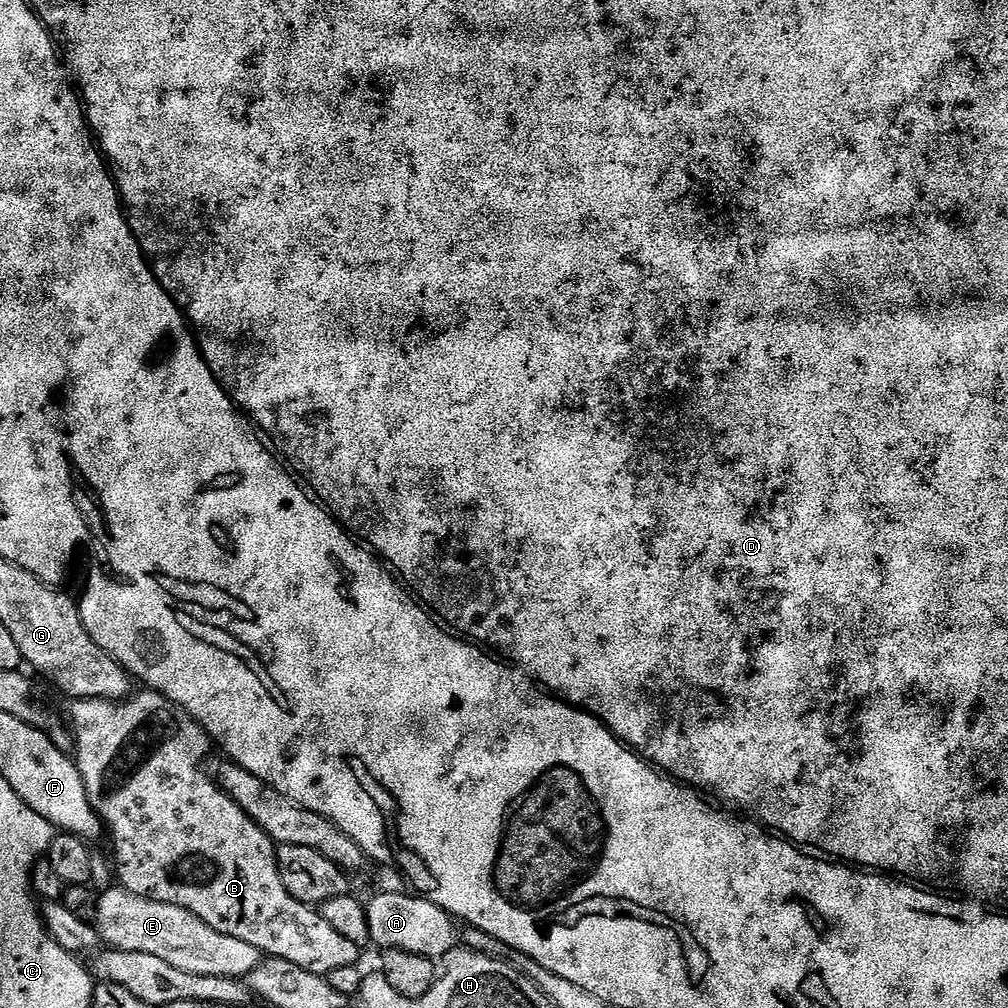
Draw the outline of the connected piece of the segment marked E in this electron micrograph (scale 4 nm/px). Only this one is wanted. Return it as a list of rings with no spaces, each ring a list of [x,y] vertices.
[[[119,886],[106,889],[101,896],[99,893],[94,927],[108,948],[155,954],[157,958],[170,962],[170,966],[186,970],[186,974],[210,974],[238,980],[248,977],[262,959],[262,953],[250,946],[250,942],[218,934],[214,926],[206,926],[206,922],[190,914],[190,910],[130,894]]]

